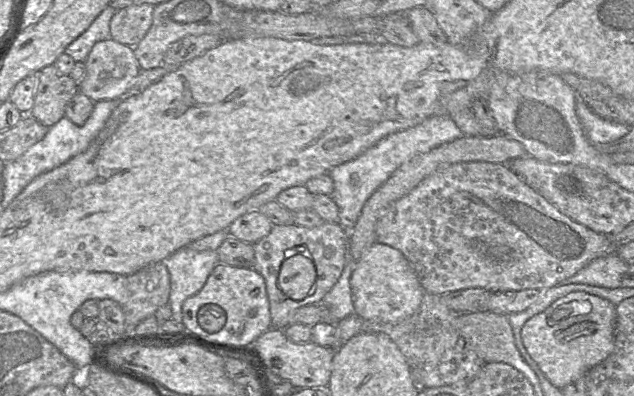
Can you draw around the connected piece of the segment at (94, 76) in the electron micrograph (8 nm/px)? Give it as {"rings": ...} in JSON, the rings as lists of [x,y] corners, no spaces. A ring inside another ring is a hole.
{"rings":[[[111,38],[97,42],[85,60],[86,74],[78,84],[78,92],[86,95],[94,103],[102,100],[122,99],[131,93],[133,82],[141,71],[133,48]]]}

